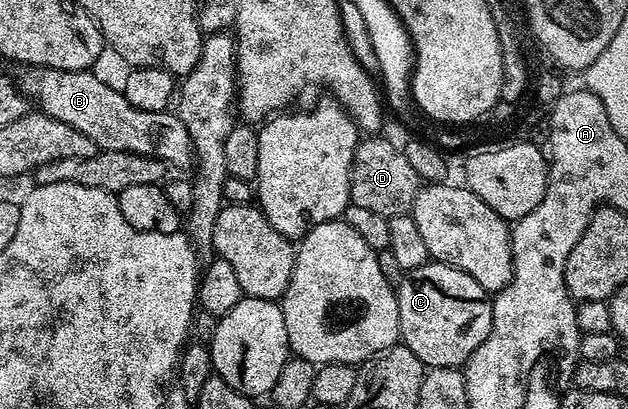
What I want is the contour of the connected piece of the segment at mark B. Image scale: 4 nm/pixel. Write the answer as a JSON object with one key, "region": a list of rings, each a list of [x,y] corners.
{"region":[[[24,66],[19,72],[21,92],[39,111],[45,112],[50,118],[58,118],[58,122],[66,122],[66,126],[74,126],[74,130],[86,134],[86,138],[90,138],[97,149],[146,154],[163,160],[173,169],[184,168],[187,164],[189,167],[193,163],[190,134],[186,134],[186,126],[182,126],[179,116],[168,110],[151,112],[130,106],[123,91],[119,87],[111,88],[106,81],[99,80],[95,71],[75,72]]]}

